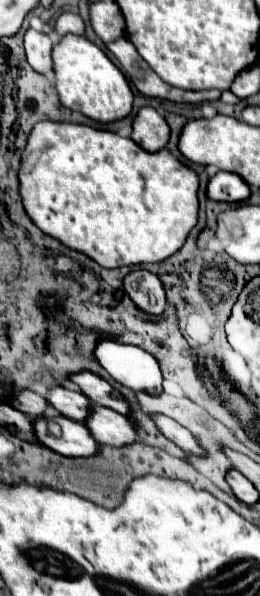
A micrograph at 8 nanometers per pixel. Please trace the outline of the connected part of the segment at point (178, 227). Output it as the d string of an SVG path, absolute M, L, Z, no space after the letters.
M41 121L41 123L37 123L33 127L33 131L27 139L27 147L23 151L19 181L21 181L23 205L25 205L27 215L33 219L33 223L43 233L59 239L63 245L67 245L71 249L77 249L77 251L85 253L87 257L93 257L101 267L107 267L107 269L115 269L115 267L123 267L123 265L137 265L137 263L159 263L159 261L171 257L173 253L177 253L185 245L185 239L187 239L189 231L197 225L197 217L199 217L199 199L197 199L199 175L193 169L183 165L169 149L149 153L143 147L139 147L135 141L131 141L129 137L121 137L113 131L93 129L89 125L61 123L61 121Z

